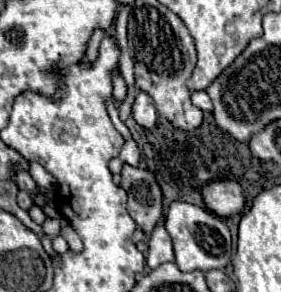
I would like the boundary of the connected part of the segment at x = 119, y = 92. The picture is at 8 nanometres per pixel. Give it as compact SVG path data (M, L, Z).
M121 75L113 77L113 99L115 99L117 103L121 103L123 97L125 97L125 93L127 93L127 85L125 85L123 77L121 77Z

